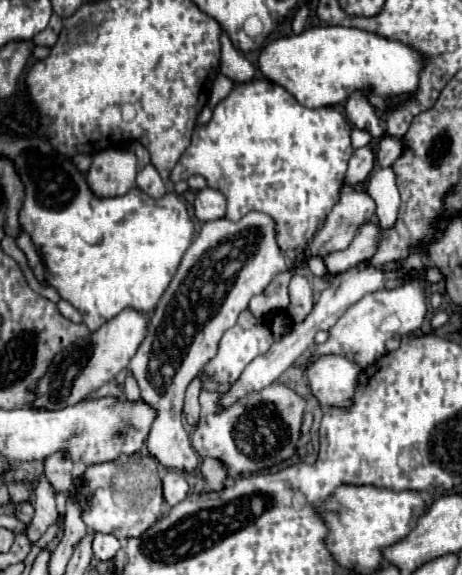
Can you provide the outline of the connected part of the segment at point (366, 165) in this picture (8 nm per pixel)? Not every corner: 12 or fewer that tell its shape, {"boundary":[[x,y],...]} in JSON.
{"boundary":[[372,147],[356,149],[344,185],[358,187],[374,169]]}

